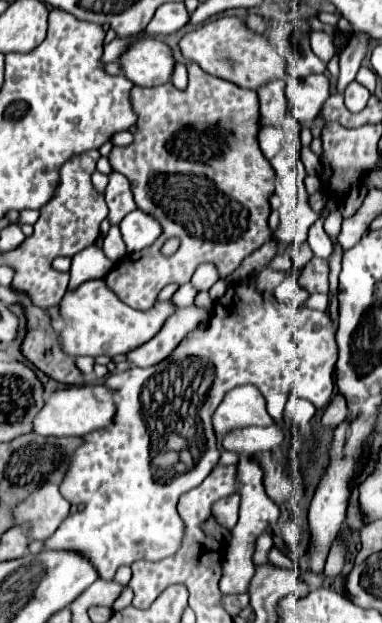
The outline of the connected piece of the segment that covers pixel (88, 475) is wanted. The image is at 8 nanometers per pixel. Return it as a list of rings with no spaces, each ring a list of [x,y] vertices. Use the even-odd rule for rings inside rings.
[[[243,281],[243,283],[237,283],[237,285],[229,285],[227,291],[225,291],[225,295],[215,303],[215,307],[213,307],[213,317],[211,317],[207,329],[205,329],[205,331],[193,331],[193,333],[189,333],[187,339],[185,339],[165,361],[161,361],[161,363],[157,363],[157,365],[153,365],[153,367],[147,367],[147,369],[143,369],[143,367],[131,367],[131,369],[127,369],[125,373],[109,375],[109,377],[105,379],[105,387],[107,387],[109,391],[113,391],[113,399],[115,399],[115,419],[111,421],[111,427],[103,427],[103,431],[91,431],[91,435],[81,437],[83,443],[79,445],[79,449],[75,449],[75,455],[71,455],[71,463],[67,465],[67,471],[65,471],[65,475],[63,475],[63,483],[59,485],[61,495],[63,495],[67,501],[71,501],[71,503],[83,503],[85,507],[83,507],[83,511],[77,511],[75,515],[69,515],[69,517],[59,525],[59,529],[57,529],[49,539],[45,539],[43,549],[49,549],[49,551],[75,551],[75,553],[83,555],[85,559],[91,561],[91,565],[95,567],[99,579],[103,579],[103,581],[111,581],[113,575],[115,575],[115,571],[117,571],[117,567],[121,567],[121,565],[131,565],[133,561],[139,561],[139,559],[159,561],[159,559],[163,559],[163,557],[173,555],[173,553],[179,549],[181,539],[183,539],[183,521],[181,521],[181,517],[179,517],[175,505],[177,505],[181,493],[187,493],[189,489],[193,489],[193,487],[197,487],[199,483],[203,483],[203,479],[211,473],[211,467],[215,467],[215,463],[217,463],[217,459],[219,459],[217,437],[215,437],[215,431],[213,431],[213,425],[211,425],[211,413],[215,411],[215,407],[223,401],[223,397],[225,397],[225,393],[227,393],[229,389],[233,389],[233,387],[237,387],[237,385],[251,383],[251,385],[255,385],[255,387],[261,391],[261,395],[265,397],[265,401],[267,401],[267,411],[269,411],[269,415],[271,415],[275,421],[279,421],[279,419],[283,417],[283,409],[285,409],[285,403],[287,403],[291,391],[295,391],[297,395],[309,399],[317,409],[323,409],[323,407],[331,401],[331,395],[333,395],[333,369],[335,369],[335,363],[337,363],[335,327],[331,327],[331,325],[333,325],[333,323],[331,323],[331,319],[329,319],[327,313],[311,311],[311,309],[305,309],[305,307],[291,309],[289,313],[283,313],[283,311],[281,311],[281,303],[277,303],[275,297],[271,297],[271,295],[267,295],[267,293],[259,293],[259,291],[255,291],[247,281]],[[193,445],[195,445],[195,449],[199,449],[199,459],[195,461],[195,467],[193,467],[191,471],[181,473],[181,475],[177,475],[177,477],[171,479],[171,481],[161,481],[161,479],[157,479],[155,475],[151,475],[151,459],[153,459],[153,453],[163,451],[163,449],[169,449],[169,451],[179,453],[179,451],[183,451],[183,449],[191,449]]]

